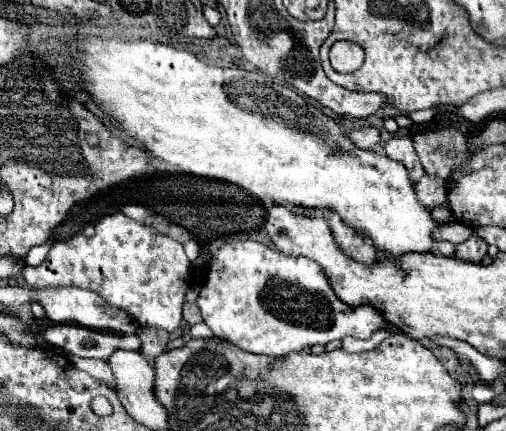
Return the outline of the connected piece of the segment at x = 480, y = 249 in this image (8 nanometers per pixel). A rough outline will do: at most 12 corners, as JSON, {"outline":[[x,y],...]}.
{"outline":[[476,233],[456,247],[456,257],[482,261],[488,243]]}

